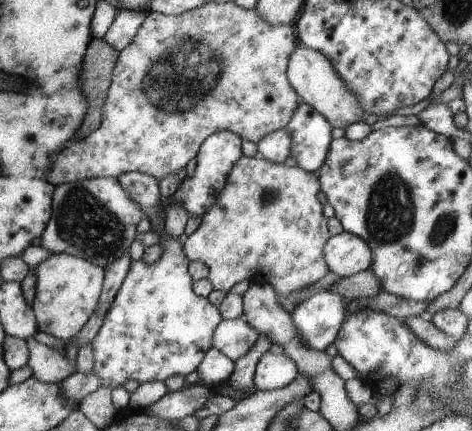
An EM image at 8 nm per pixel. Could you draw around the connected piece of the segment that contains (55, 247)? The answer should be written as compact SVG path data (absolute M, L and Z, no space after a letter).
M112 177L60 184L51 197L52 215L39 237L40 246L51 254L70 255L102 269L129 249L136 237L136 224L143 217L140 207Z

